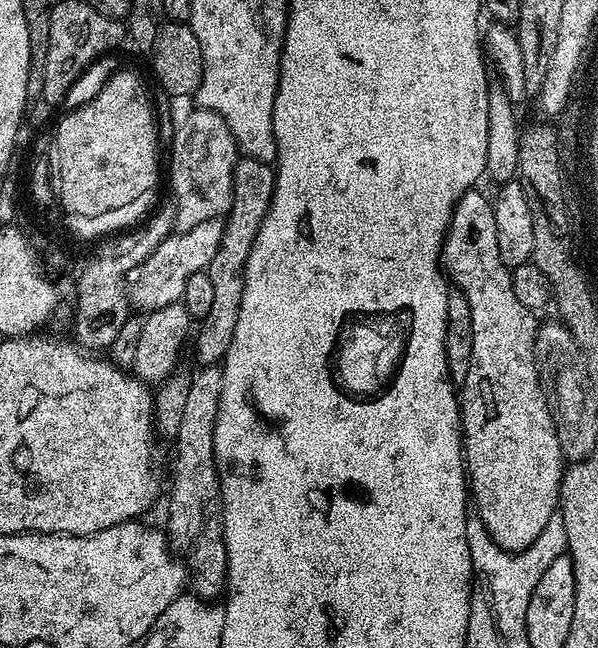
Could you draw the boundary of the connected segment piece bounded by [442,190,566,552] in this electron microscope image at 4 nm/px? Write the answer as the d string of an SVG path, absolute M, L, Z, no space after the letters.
M469 190L464 193L462 199L456 203L456 209L452 212L452 220L448 223L448 231L444 234L444 246L442 249L442 264L446 269L447 275L460 287L466 294L470 302L470 312L474 314L474 354L470 362L470 370L466 378L462 381L462 387L458 392L460 402L460 422L462 425L462 447L466 461L466 476L470 481L470 496L474 501L475 515L480 517L484 528L490 534L492 541L504 552L524 552L546 530L552 516L557 515L560 503L560 479L564 476L566 467L566 457L560 448L559 438L556 436L555 422L552 420L552 411L548 407L548 397L545 396L544 387L540 382L540 372L537 368L535 344L536 333L538 331L538 321L536 322L534 312L524 306L512 289L513 273L502 262L498 254L498 230L494 226L493 201L488 200L480 193L480 190Z

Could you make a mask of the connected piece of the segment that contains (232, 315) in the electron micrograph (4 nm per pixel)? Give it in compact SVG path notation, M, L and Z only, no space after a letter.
M253 156L237 159L236 167L232 169L232 205L228 215L223 217L224 229L222 240L218 242L218 252L206 269L211 285L214 286L214 302L211 303L210 312L199 321L200 329L197 332L195 329L194 332L197 365L219 365L230 350L234 326L238 326L238 310L242 306L244 267L254 246L254 238L258 234L262 218L266 216L275 185L276 173L269 161L255 160Z

